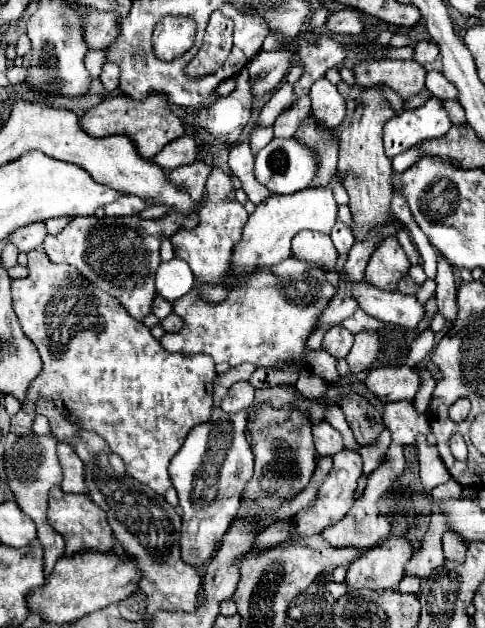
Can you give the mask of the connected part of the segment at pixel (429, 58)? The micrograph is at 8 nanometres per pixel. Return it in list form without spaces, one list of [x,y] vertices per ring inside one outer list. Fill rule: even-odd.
[[[420,41],[414,45],[414,61],[418,61],[420,65],[428,65],[432,63],[436,57],[440,55],[438,51],[438,45],[432,43],[432,41]]]

